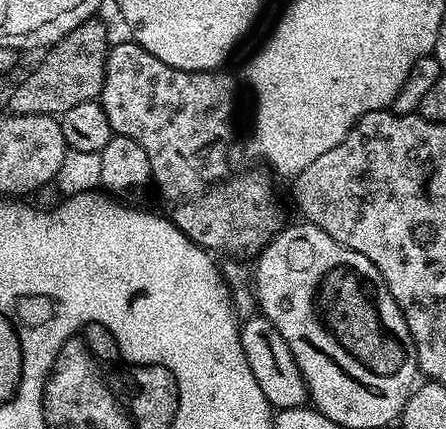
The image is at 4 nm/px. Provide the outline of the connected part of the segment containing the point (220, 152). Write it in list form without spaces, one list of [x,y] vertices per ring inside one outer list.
[[[129,40],[129,42],[120,42],[111,47],[108,51],[108,64],[106,66],[106,76],[104,77],[104,87],[102,88],[102,92],[100,93],[100,97],[98,101],[104,106],[104,111],[106,112],[106,116],[110,120],[110,124],[112,125],[112,133],[113,134],[121,134],[122,136],[130,136],[134,140],[138,140],[138,144],[142,144],[142,148],[146,148],[146,156],[150,156],[150,168],[152,169],[152,182],[154,186],[157,186],[160,189],[160,194],[164,197],[164,202],[168,205],[167,213],[170,215],[172,222],[178,229],[181,230],[182,233],[185,234],[190,240],[194,240],[198,243],[199,246],[203,246],[207,248],[209,251],[217,252],[216,250],[229,250],[229,255],[232,256],[240,256],[236,254],[252,254],[251,256],[259,255],[260,251],[265,250],[266,247],[270,244],[270,240],[275,238],[277,234],[280,233],[282,227],[285,225],[286,219],[284,219],[284,214],[280,211],[280,206],[276,203],[276,190],[272,187],[273,179],[269,177],[267,173],[264,174],[232,174],[228,178],[228,149],[232,146],[232,129],[236,126],[236,82],[231,78],[230,75],[224,74],[225,72],[213,72],[210,70],[179,70],[178,68],[174,68],[170,64],[166,64],[162,60],[158,60],[158,56],[154,56],[149,52],[147,48],[141,46],[139,42],[135,40]]]

